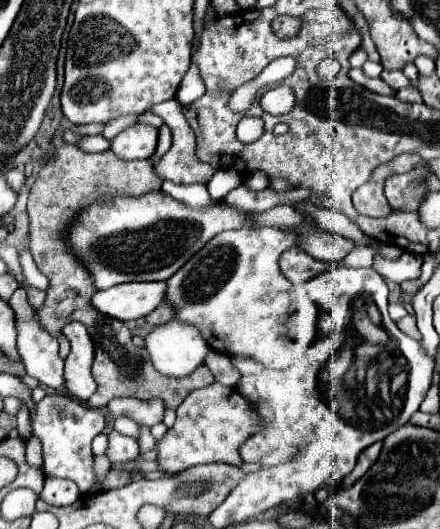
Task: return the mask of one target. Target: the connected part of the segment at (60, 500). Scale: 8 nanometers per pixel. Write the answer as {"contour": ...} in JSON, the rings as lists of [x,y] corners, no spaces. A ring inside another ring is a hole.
{"contour":[[[46,477],[44,489],[42,489],[40,497],[42,497],[48,505],[66,507],[66,505],[72,505],[72,503],[80,497],[80,489],[78,489],[78,487],[74,485],[74,481],[70,481],[70,479]]]}

